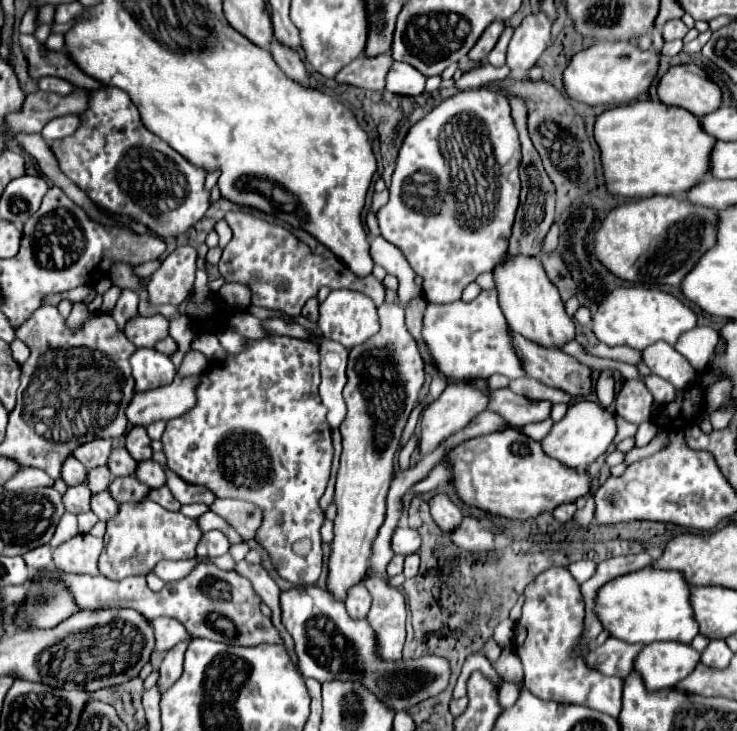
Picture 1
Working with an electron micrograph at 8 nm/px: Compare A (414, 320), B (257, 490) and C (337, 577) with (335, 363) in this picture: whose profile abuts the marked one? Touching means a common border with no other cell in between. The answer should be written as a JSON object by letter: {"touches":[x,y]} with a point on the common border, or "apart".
{"A":"apart","B":{"touches":[319,385]},"C":{"touches":[343,389]}}

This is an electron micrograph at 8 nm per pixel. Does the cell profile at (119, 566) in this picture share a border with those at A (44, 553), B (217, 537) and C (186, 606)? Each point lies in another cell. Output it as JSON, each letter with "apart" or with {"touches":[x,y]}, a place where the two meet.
{"A":"apart","B":{"touches":[197,544]},"C":{"touches":[122,578]}}

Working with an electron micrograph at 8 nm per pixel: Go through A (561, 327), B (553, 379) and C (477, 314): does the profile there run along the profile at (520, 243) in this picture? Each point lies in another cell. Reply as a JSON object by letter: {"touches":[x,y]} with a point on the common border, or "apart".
{"A":{"touches":[522,255]},"B":"apart","C":"apart"}

